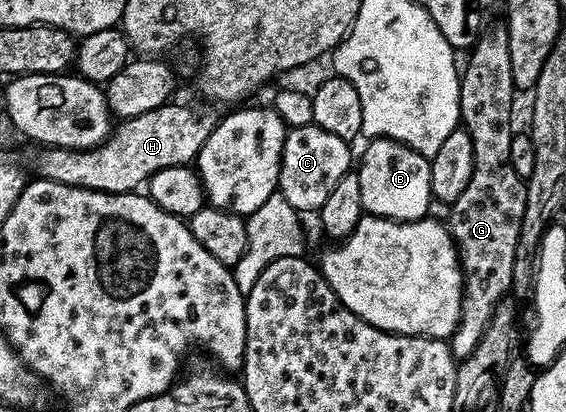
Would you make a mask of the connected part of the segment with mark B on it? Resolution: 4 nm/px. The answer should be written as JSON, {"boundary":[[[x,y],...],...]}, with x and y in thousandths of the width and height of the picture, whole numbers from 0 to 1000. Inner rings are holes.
{"boundary":[[[655,337],[650,350],[641,367],[641,388],[631,396],[643,515],[671,522],[677,532],[705,532],[712,541],[749,529],[756,519],[754,500],[765,493],[761,391],[698,337]]]}

